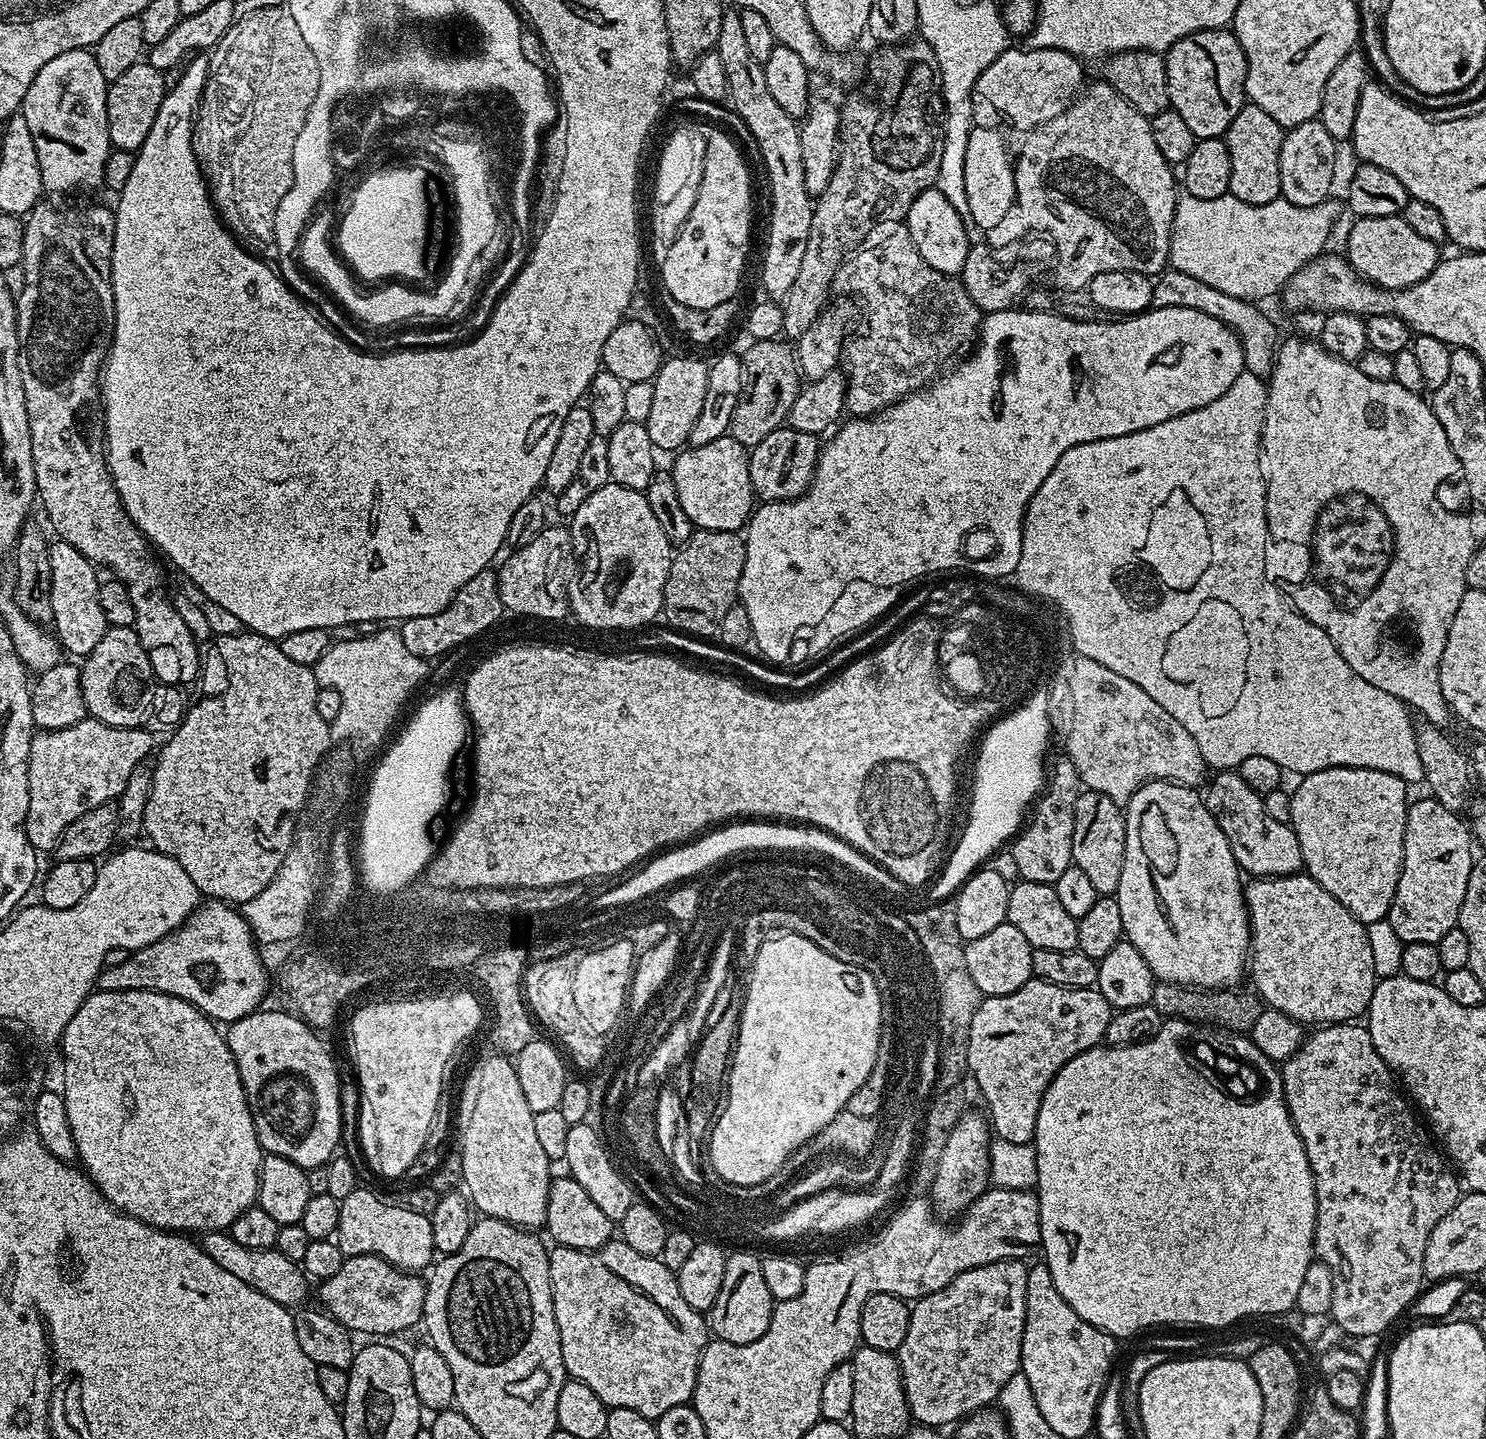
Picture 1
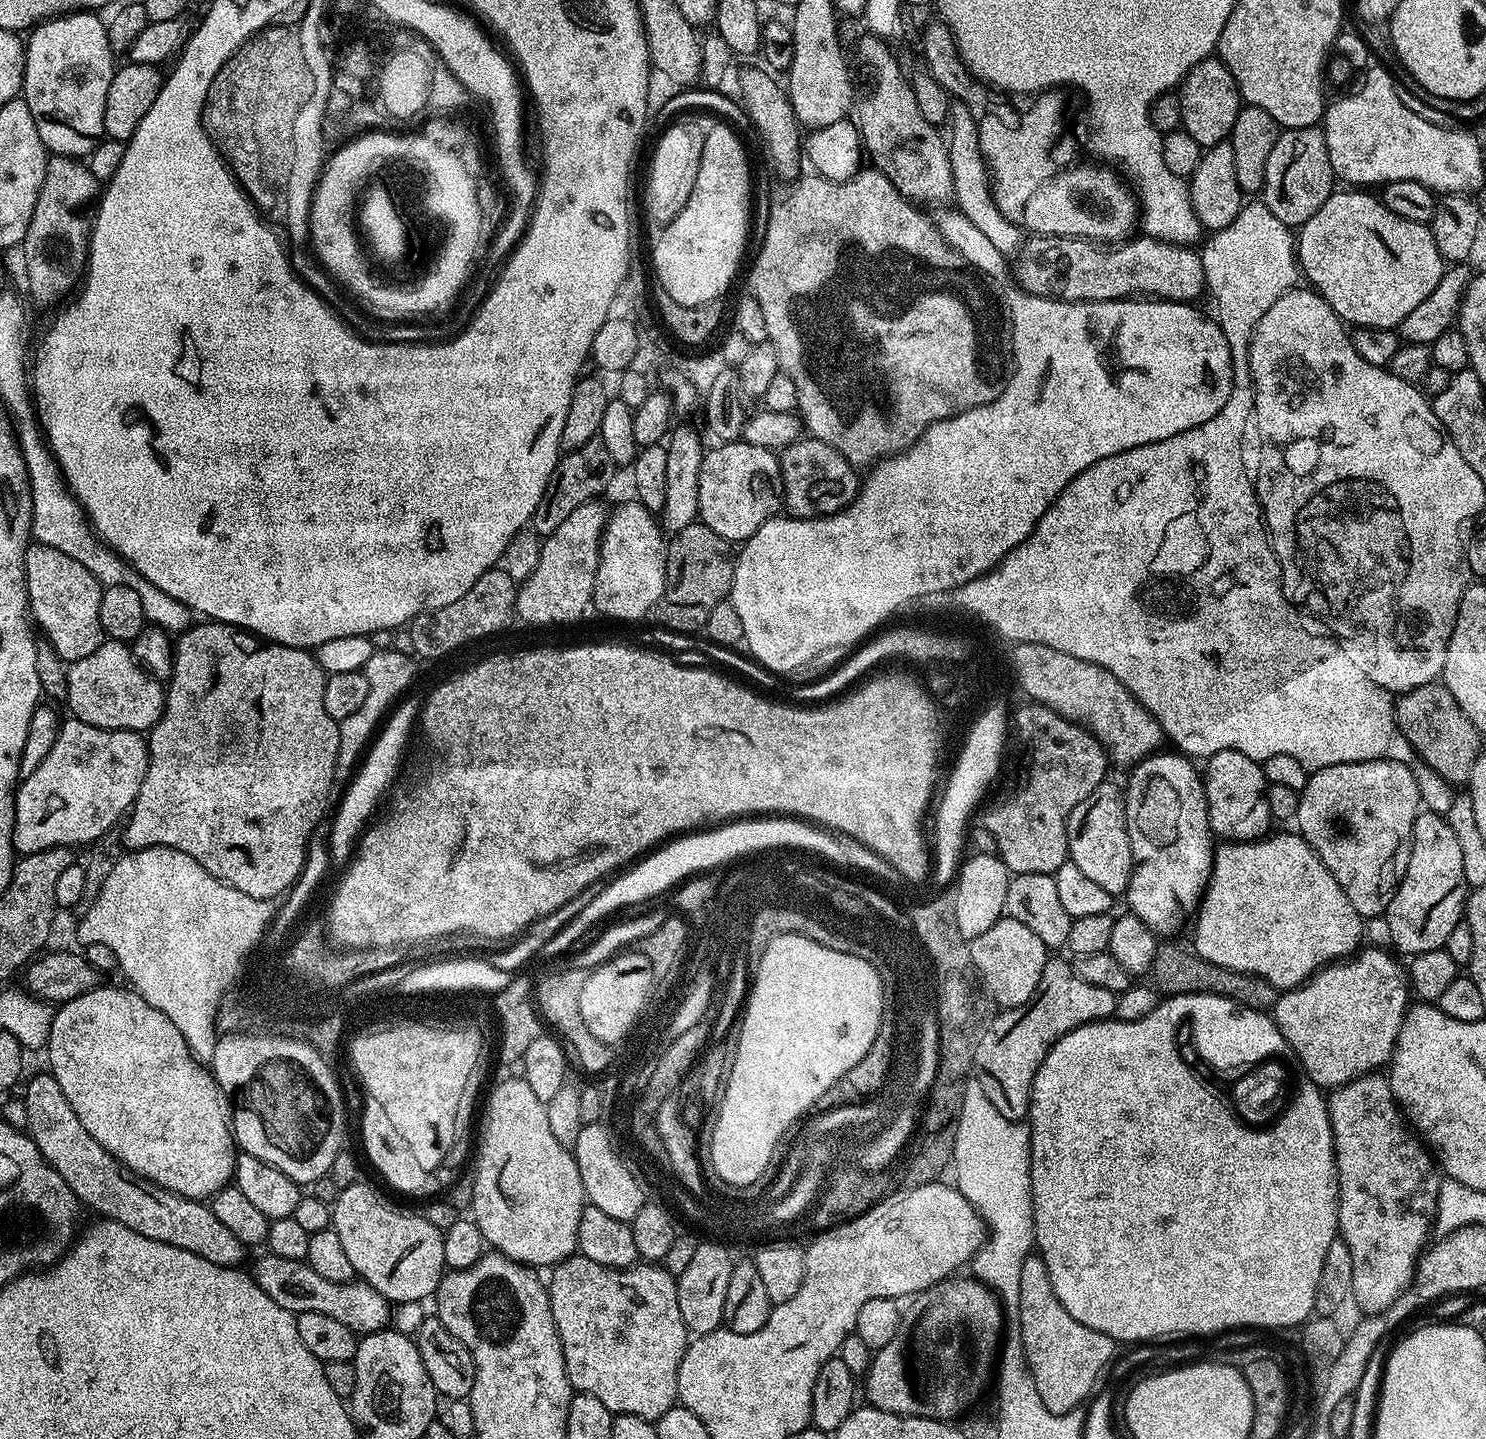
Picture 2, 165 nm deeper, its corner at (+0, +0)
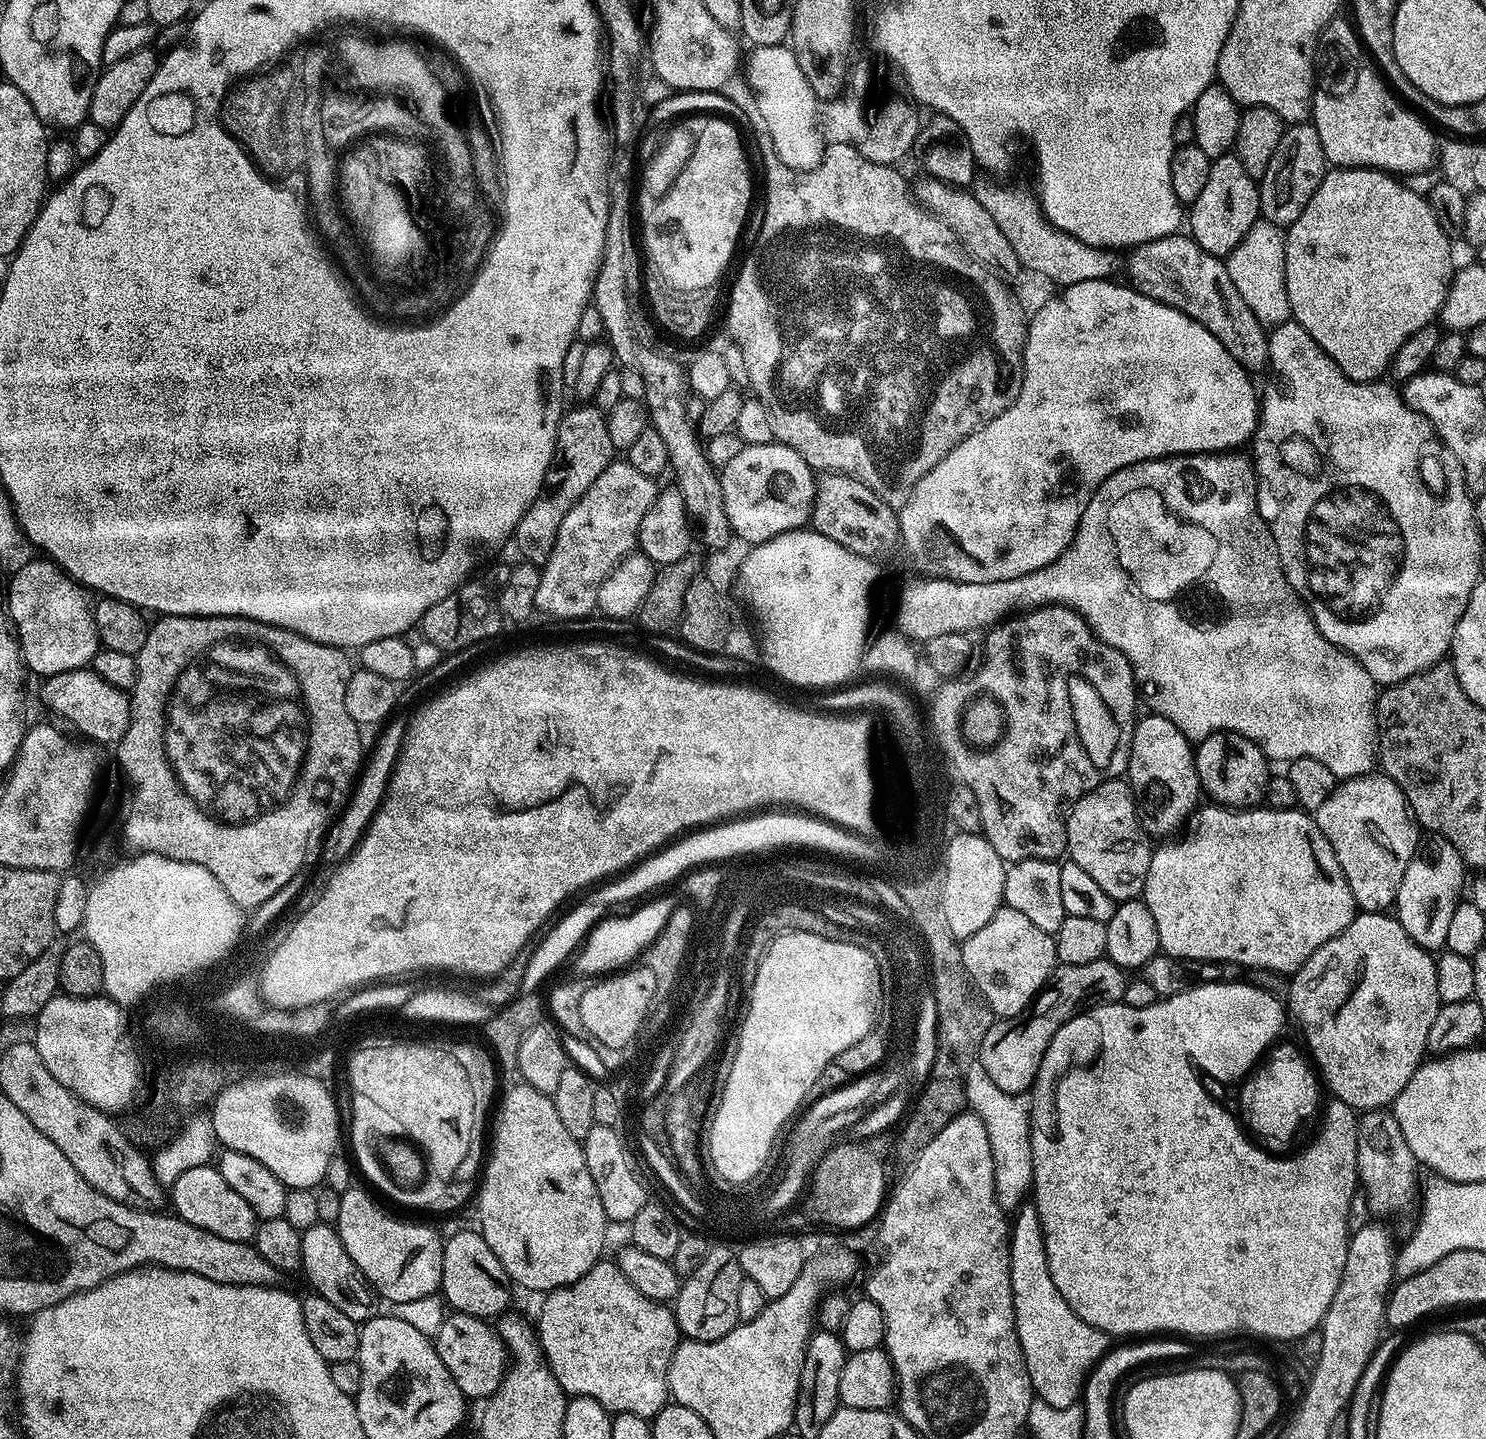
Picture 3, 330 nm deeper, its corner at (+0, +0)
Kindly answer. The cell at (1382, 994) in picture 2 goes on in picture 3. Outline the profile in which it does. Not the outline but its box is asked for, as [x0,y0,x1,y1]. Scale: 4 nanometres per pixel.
[1286,911,1441,1110]

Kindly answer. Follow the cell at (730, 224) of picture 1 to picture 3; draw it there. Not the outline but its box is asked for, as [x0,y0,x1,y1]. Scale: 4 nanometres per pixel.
[644,118,752,292]

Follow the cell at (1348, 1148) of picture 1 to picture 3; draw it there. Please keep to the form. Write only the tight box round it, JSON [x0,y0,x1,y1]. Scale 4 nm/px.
[1356,1111,1418,1217]

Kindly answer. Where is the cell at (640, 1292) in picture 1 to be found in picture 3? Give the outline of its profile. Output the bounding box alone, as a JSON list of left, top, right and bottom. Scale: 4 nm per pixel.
[538,1258,682,1421]

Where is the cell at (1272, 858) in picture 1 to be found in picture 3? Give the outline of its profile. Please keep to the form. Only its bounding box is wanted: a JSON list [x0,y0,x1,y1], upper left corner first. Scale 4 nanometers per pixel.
[1195,732,1270,808]

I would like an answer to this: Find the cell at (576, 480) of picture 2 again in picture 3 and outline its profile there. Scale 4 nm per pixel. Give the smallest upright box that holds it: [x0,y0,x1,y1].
[514,406,614,566]

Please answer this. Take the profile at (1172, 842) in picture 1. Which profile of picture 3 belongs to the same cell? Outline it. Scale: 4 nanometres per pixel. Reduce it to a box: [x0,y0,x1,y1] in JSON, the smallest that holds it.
[1126,714,1202,838]

